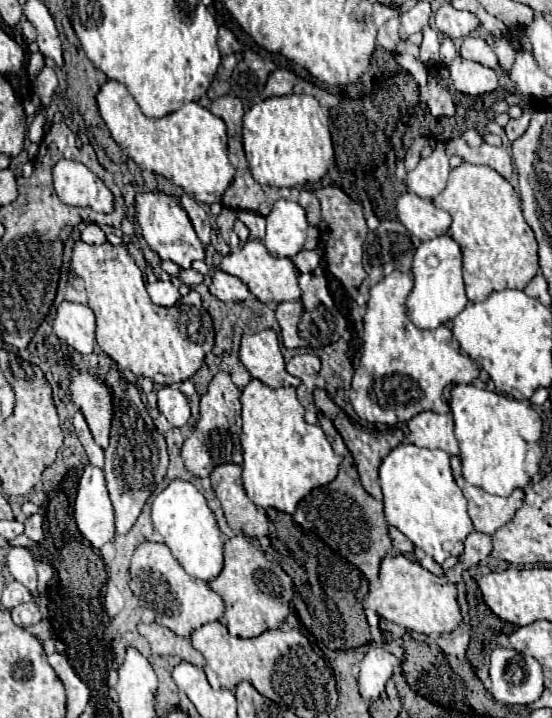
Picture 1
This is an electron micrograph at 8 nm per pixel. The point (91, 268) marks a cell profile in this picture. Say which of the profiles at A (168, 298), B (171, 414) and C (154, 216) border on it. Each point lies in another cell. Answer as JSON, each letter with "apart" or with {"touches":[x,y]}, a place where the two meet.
{"A":{"touches":[155,303]},"B":{"touches":[167,384]},"C":"apart"}

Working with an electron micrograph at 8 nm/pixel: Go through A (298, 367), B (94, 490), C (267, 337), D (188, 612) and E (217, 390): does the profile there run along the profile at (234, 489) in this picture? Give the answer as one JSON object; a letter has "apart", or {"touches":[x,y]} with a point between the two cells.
{"A":"apart","B":"apart","C":"apart","D":"apart","E":{"touches":[224,463]}}

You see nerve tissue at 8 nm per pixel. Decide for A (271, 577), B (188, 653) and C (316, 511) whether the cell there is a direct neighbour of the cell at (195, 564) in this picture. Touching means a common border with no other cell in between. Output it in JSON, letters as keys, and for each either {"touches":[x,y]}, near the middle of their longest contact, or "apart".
{"A":{"touches":[223,562]},"B":"apart","C":"apart"}

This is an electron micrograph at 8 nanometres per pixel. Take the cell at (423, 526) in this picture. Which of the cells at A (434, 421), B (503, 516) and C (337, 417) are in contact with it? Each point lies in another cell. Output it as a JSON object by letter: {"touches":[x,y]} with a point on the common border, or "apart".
{"A":{"touches":[428,447]},"B":{"touches":[467,509]},"C":{"touches":[380,464]}}

